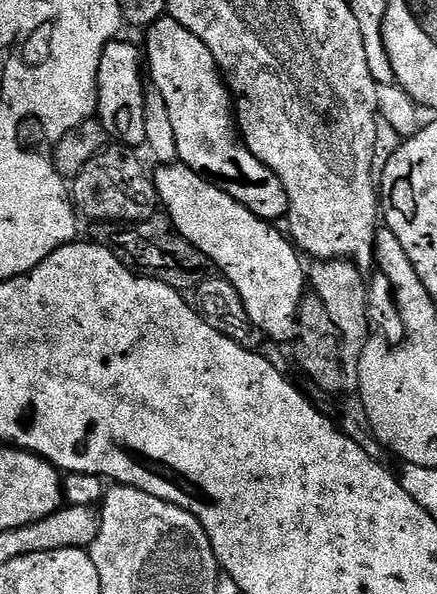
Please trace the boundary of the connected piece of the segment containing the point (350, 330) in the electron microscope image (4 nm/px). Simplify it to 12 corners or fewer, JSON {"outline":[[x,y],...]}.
{"outline":[[348,259],[307,273],[340,335],[341,362],[355,379],[373,335],[371,289]]}

